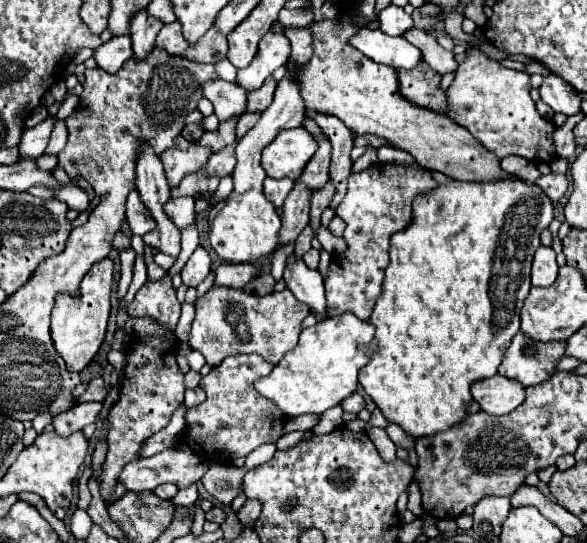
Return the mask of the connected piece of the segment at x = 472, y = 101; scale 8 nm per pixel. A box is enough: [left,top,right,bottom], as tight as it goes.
[446,51,558,163]

